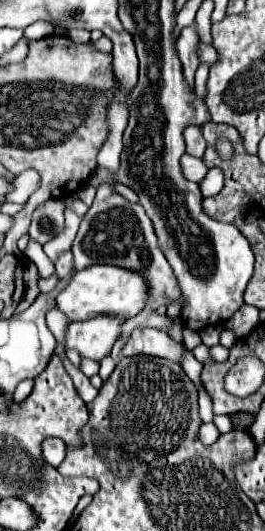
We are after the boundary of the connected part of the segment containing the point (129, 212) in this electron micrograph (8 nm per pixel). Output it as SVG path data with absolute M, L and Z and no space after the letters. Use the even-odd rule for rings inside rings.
M111 179L97 187L97 197L81 221L79 233L71 247L73 257L75 257L75 271L95 265L95 263L133 269L133 271L143 273L149 285L149 297L147 297L149 309L157 309L159 305L167 305L169 301L183 303L175 275L157 245L157 235L155 235L151 219L147 217L141 205L133 205L125 197L121 197L115 191L115 183L117 181Z

